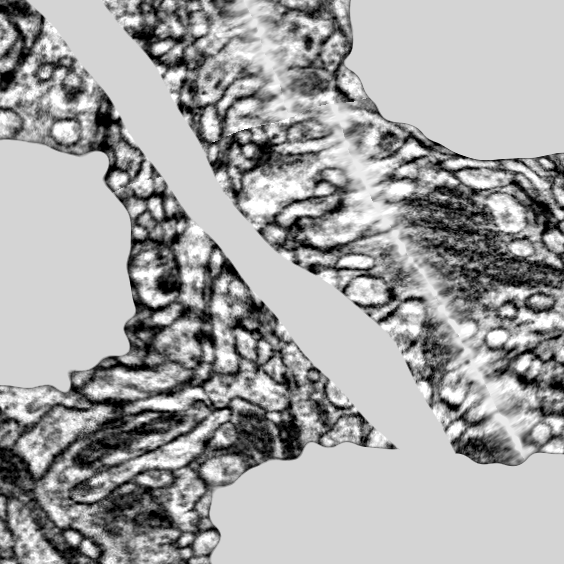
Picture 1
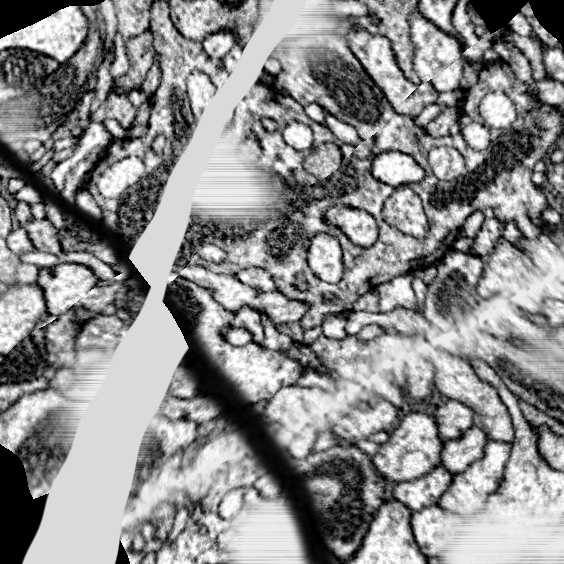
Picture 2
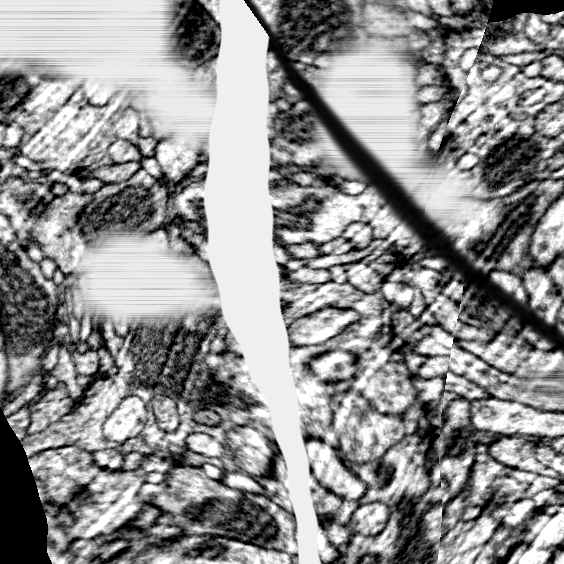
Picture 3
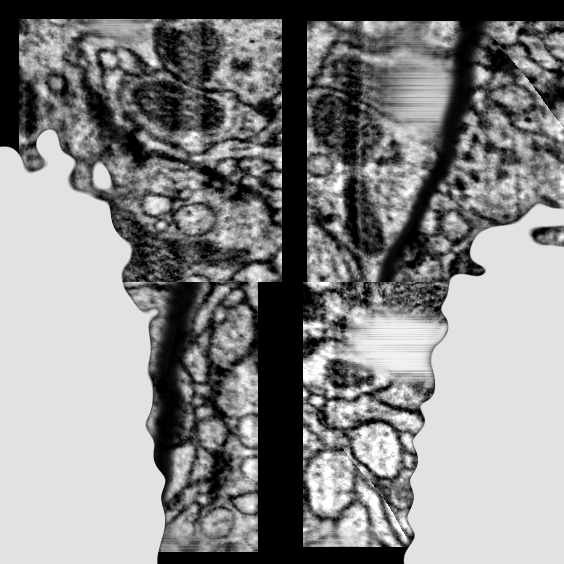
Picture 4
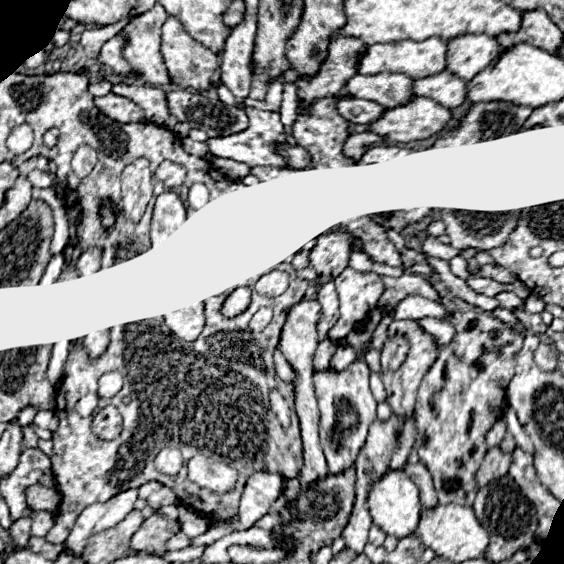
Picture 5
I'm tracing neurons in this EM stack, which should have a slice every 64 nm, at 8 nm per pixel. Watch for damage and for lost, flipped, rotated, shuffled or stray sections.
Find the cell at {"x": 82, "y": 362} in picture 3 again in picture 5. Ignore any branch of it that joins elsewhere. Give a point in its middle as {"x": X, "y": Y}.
{"x": 153, "y": 535}

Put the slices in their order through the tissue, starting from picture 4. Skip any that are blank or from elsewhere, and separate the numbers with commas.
4, 5, 1, 2, 3

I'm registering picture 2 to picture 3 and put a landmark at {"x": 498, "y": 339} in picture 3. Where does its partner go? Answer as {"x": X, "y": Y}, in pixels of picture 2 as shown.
{"x": 431, "y": 378}

